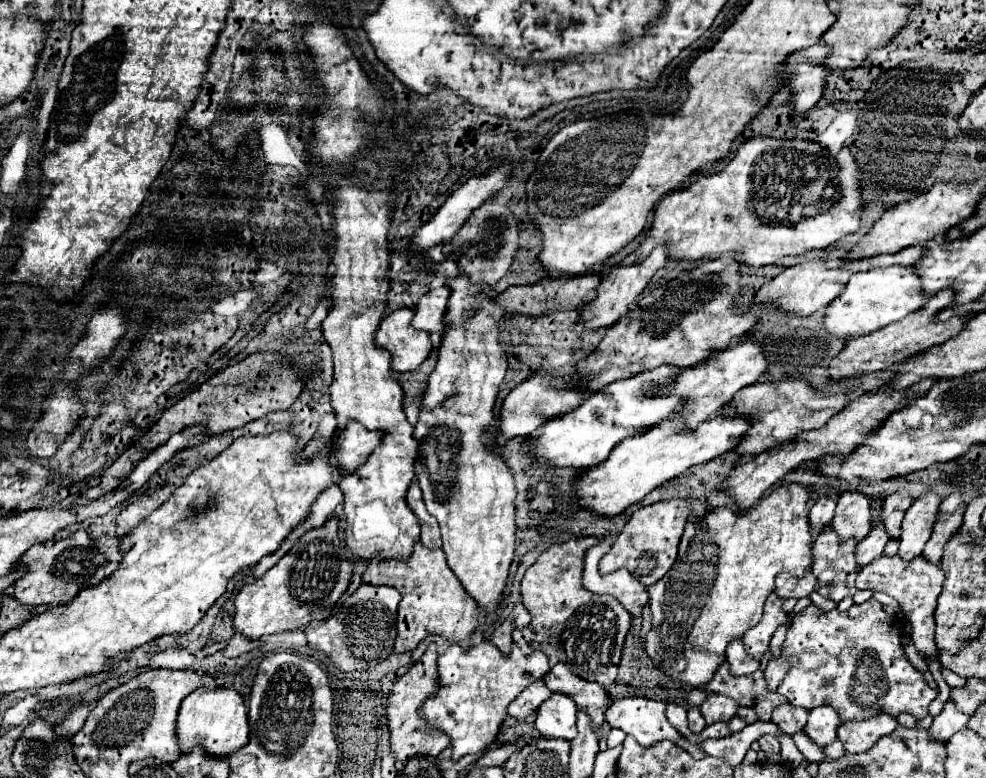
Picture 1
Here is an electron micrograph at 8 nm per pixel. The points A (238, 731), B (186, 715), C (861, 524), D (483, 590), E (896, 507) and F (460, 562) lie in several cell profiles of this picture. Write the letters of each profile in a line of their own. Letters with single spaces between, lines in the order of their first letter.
A B
C
D F
E

